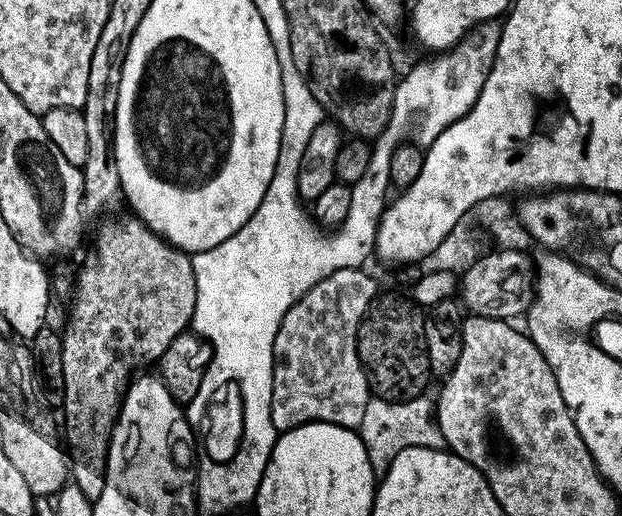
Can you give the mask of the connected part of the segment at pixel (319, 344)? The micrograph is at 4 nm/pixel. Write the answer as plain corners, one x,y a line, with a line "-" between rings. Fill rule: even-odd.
364,268
340,269
317,286
311,287
289,308
277,332
276,356
279,358
279,388
276,390
273,420
282,430
294,429
312,421
357,429
367,415
371,382
357,350
357,336
365,312
375,300
377,285

